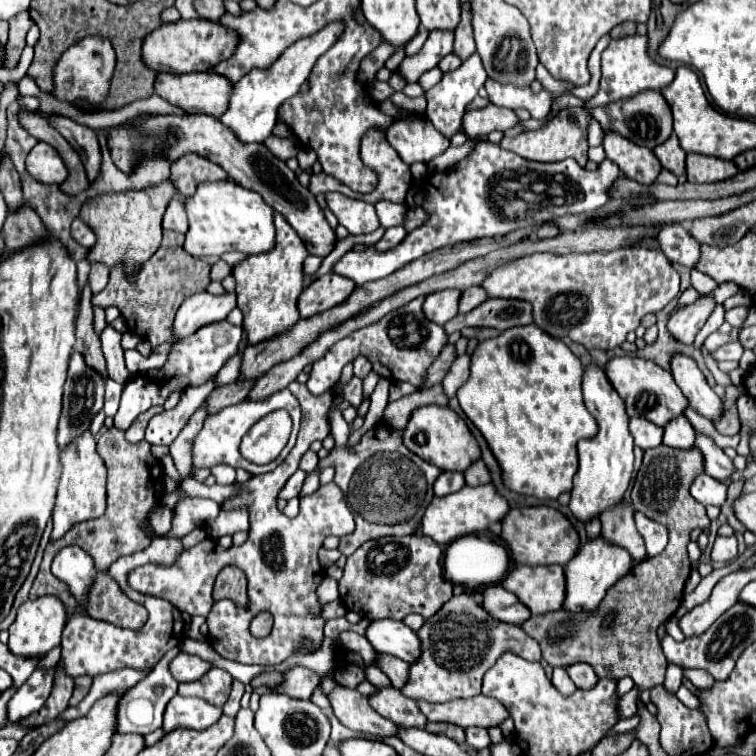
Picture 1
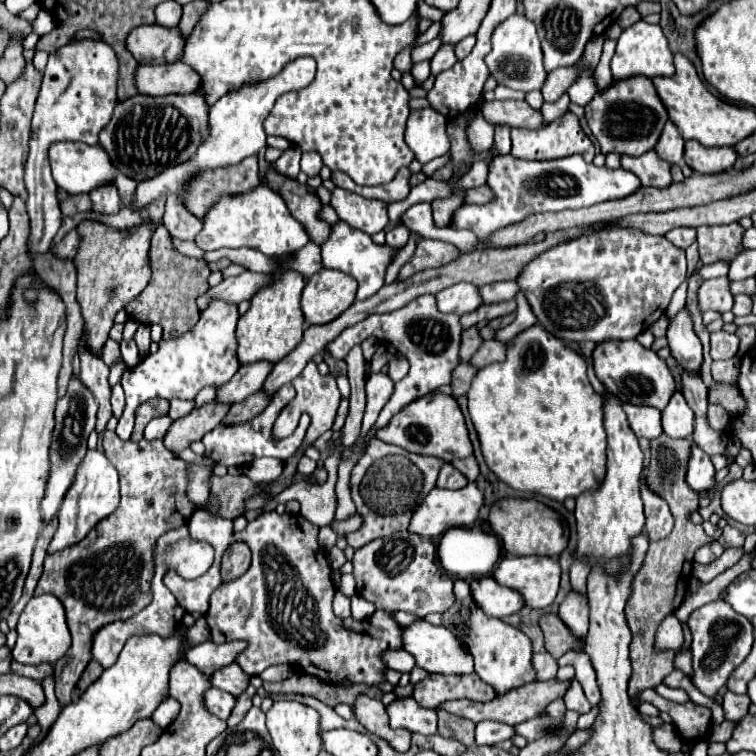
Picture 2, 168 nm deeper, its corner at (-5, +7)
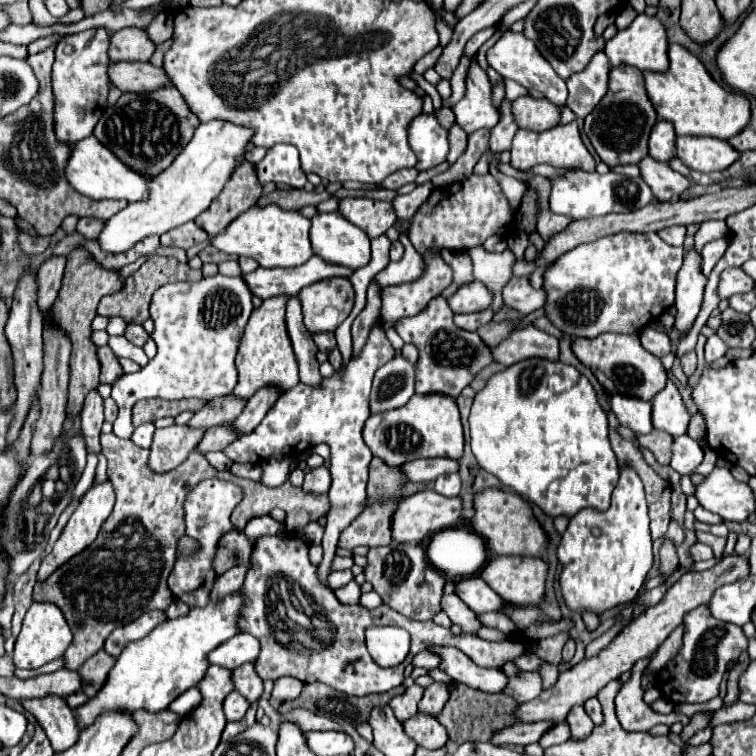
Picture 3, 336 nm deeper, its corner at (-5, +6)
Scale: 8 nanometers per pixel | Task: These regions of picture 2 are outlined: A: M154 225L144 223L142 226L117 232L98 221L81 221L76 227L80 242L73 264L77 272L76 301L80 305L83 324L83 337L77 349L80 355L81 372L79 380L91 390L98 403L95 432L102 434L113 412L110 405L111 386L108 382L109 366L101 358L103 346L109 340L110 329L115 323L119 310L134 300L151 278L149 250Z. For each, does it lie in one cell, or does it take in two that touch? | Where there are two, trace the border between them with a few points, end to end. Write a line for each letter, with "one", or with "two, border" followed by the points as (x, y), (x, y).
A: two, border (82, 337), (87, 348), (100, 357)

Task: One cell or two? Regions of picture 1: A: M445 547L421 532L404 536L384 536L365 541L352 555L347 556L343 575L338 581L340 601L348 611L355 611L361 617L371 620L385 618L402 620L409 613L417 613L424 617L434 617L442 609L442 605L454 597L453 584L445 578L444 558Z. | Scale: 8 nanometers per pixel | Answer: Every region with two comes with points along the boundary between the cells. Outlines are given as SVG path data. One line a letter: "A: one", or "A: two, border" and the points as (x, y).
A: one

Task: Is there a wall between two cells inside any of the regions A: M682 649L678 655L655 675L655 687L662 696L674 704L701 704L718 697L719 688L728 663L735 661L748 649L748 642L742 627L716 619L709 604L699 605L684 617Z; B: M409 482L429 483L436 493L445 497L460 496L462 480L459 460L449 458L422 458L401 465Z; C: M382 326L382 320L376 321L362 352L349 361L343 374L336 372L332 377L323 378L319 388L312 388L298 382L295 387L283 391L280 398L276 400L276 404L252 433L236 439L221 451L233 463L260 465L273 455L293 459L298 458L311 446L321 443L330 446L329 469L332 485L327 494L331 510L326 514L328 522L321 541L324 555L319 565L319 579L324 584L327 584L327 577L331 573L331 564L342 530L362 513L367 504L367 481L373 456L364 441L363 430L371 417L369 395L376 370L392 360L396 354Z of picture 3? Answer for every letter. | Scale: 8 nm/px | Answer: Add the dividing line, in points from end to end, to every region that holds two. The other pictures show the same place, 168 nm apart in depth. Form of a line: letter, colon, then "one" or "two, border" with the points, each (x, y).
A: one
B: two, border (458, 473), (442, 473), (431, 485)
C: one

